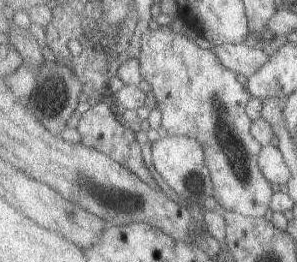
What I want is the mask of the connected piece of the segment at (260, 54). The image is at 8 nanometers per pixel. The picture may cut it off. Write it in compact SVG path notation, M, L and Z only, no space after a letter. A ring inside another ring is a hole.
M218 44L214 50L221 55L227 67L239 72L243 78L259 73L274 56L263 47L246 44Z

